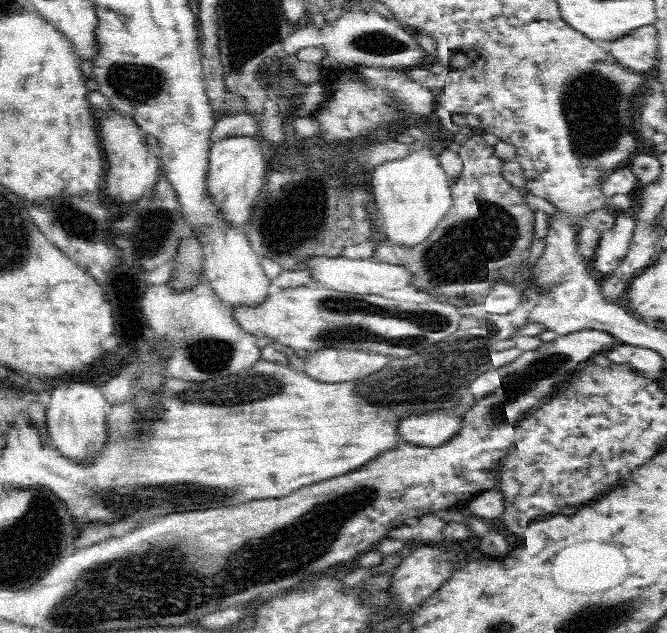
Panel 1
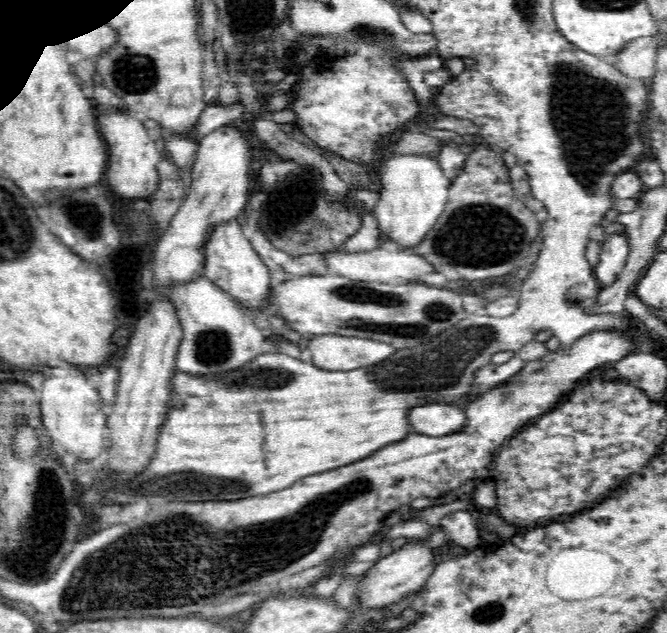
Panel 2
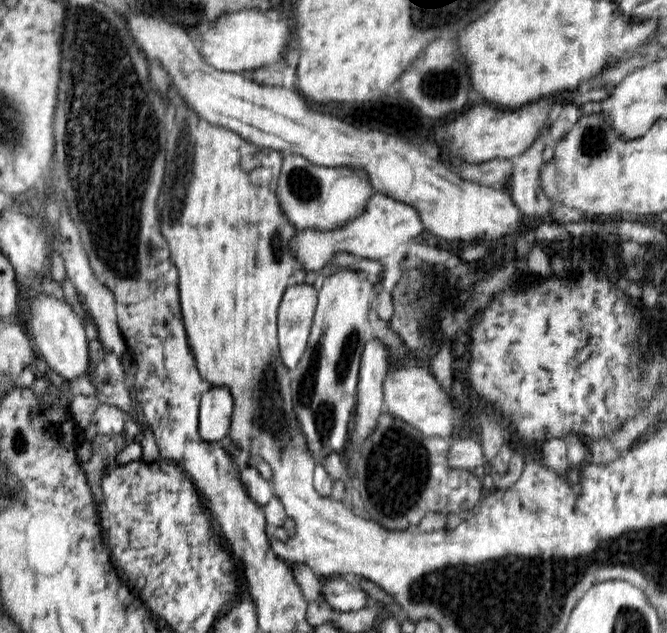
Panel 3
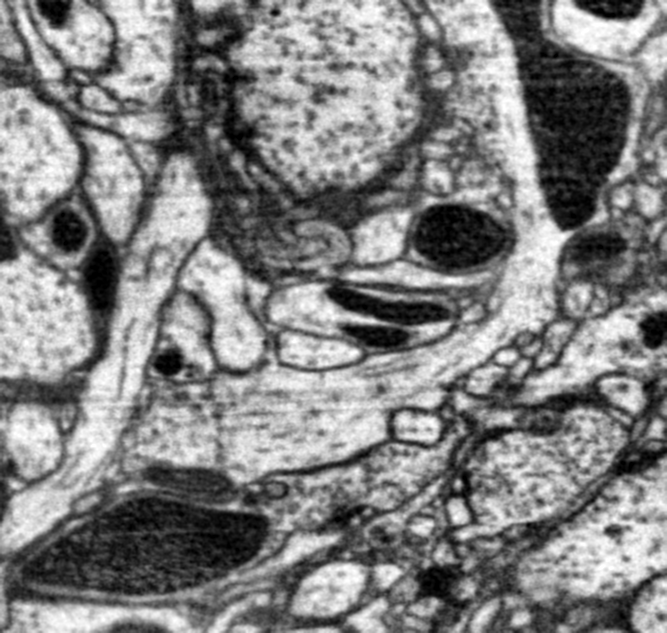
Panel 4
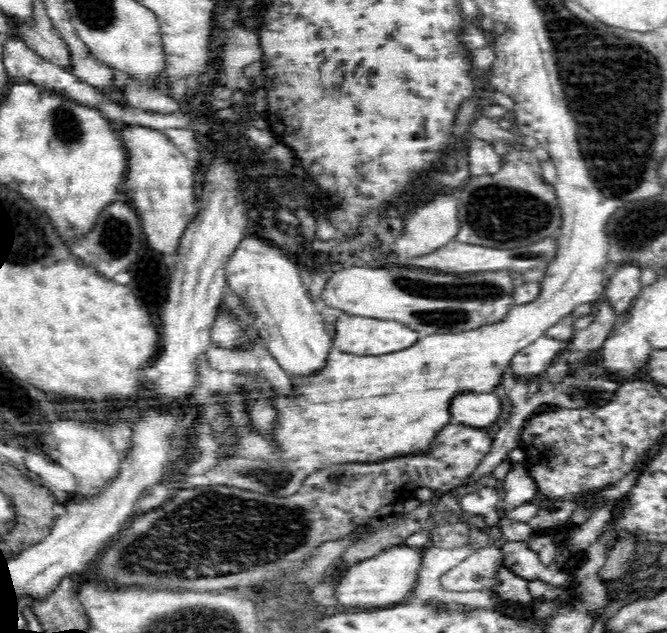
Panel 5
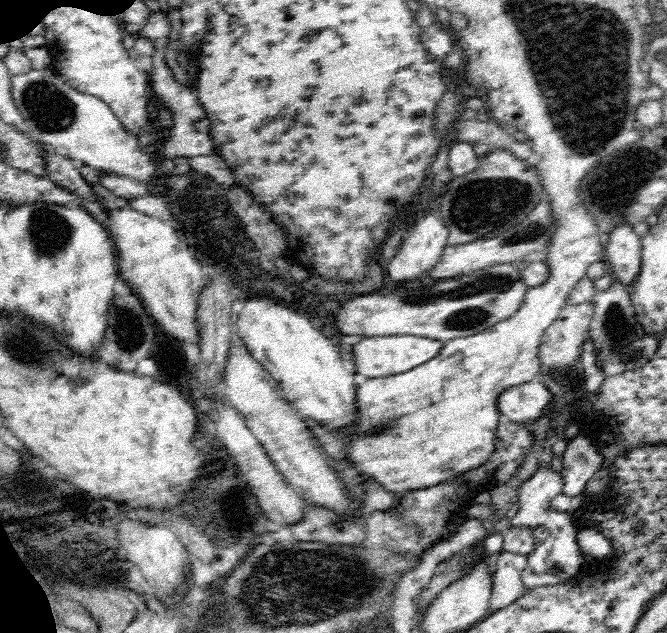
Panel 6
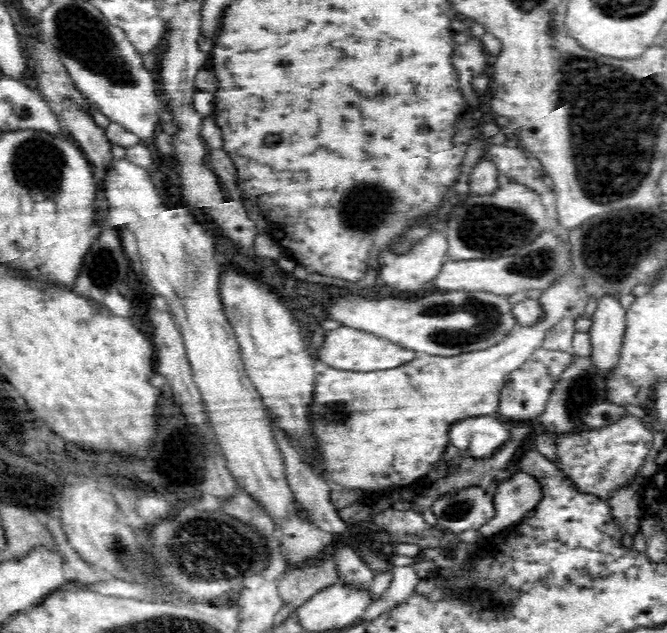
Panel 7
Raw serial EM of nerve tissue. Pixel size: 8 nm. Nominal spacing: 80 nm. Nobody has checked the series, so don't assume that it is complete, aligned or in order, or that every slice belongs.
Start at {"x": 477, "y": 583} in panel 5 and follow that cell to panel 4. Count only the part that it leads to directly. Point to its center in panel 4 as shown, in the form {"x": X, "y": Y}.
{"x": 367, "y": 624}

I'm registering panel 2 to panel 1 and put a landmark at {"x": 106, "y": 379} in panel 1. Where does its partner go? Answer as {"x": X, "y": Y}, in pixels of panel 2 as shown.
{"x": 103, "y": 361}

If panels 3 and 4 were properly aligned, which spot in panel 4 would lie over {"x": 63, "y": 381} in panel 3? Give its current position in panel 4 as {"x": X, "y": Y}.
{"x": 388, "y": 578}

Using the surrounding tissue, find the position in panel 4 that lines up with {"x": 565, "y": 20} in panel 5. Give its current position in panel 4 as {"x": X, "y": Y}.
{"x": 539, "y": 46}

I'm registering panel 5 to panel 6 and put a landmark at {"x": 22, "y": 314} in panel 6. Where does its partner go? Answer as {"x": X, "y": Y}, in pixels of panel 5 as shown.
{"x": 17, "y": 205}

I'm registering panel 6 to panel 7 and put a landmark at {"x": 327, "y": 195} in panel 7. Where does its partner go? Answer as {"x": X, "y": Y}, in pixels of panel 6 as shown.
{"x": 321, "y": 210}

